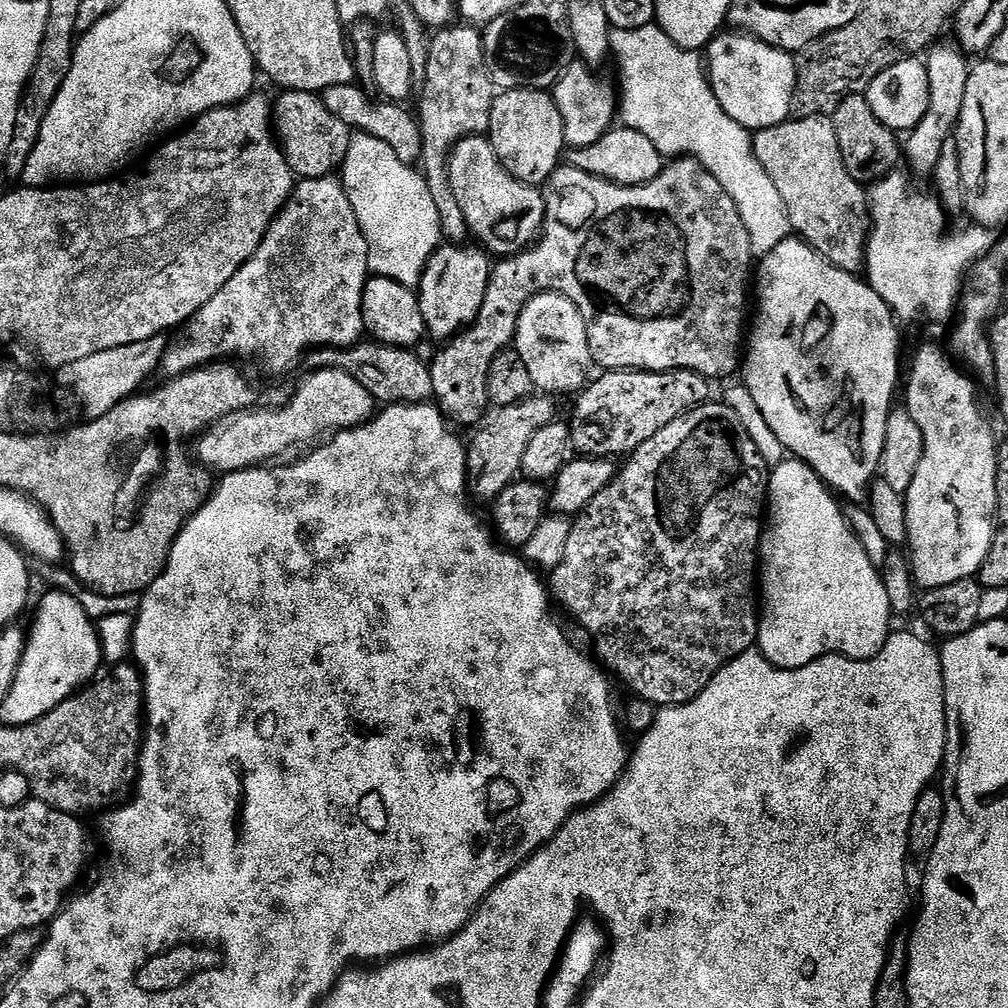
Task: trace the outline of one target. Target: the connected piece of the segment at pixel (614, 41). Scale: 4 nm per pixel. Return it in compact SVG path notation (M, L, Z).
M655 23L648 24L638 30L622 30L613 28L610 34L611 55L616 56L616 64L620 67L620 84L618 83L618 116L623 127L638 130L638 134L646 134L654 146L666 158L691 158L700 161L722 182L722 190L734 198L734 206L738 206L738 214L742 214L742 222L746 222L746 230L750 234L752 251L763 258L778 246L778 242L789 239L793 235L792 223L786 214L786 202L782 202L782 194L778 194L778 186L774 186L770 174L758 162L756 151L752 145L753 133L743 128L726 110L722 110L722 102L714 94L712 84L708 81L705 61L700 52L688 52L680 48Z

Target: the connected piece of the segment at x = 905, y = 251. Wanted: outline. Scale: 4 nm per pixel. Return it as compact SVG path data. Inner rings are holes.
M893 170L871 185L868 251L864 254L866 283L886 302L897 321L919 316L944 320L957 311L968 269L991 252L993 229L971 226L944 236L944 227L950 223L944 207L931 191L923 192L912 183L916 182L911 175Z

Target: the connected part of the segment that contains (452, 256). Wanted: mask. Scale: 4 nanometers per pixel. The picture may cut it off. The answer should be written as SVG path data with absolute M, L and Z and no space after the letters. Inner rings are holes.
M460 242L441 243L420 279L418 295L424 327L427 335L439 342L447 342L469 328L482 310L482 298L486 298L493 261L483 247L464 247L468 246Z

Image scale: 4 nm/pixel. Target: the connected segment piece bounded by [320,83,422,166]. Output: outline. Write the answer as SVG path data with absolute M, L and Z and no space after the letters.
M343 83L328 87L321 93L321 100L334 118L341 119L350 130L362 131L372 137L381 138L398 155L402 162L417 165L422 156L422 136L417 117L404 108L405 105L396 102L379 102L374 104L372 98L355 83Z

